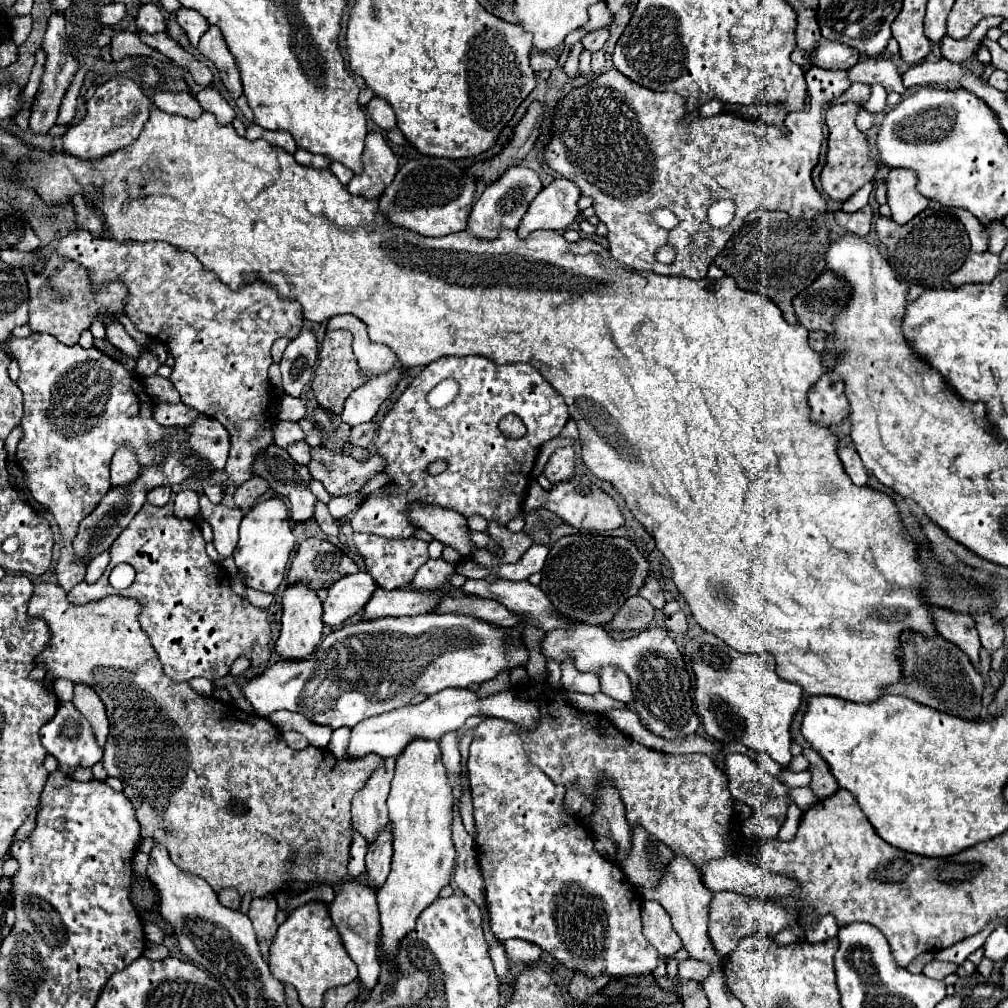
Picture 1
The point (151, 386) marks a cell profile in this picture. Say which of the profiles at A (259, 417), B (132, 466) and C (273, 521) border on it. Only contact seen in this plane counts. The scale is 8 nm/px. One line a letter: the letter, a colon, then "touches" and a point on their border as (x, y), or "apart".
A: touches (175, 389)
B: apart
C: apart

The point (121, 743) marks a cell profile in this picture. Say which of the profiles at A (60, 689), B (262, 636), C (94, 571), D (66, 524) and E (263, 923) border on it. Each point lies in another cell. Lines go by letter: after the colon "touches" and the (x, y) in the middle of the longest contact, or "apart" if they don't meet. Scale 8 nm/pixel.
A: touches (66, 678)
B: touches (139, 624)
C: apart
D: touches (61, 589)
E: touches (263, 895)

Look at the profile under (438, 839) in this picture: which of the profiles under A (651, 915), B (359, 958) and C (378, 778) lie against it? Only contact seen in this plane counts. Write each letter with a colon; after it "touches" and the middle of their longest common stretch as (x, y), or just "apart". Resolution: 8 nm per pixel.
A: apart
B: touches (380, 925)
C: touches (390, 790)

